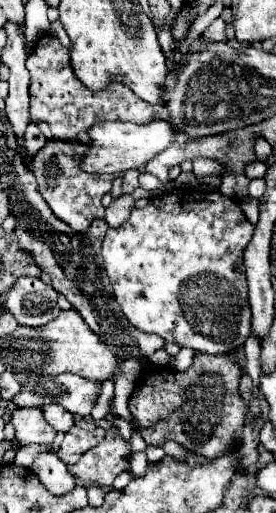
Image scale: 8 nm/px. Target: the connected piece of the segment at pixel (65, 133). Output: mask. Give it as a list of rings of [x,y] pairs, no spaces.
[[[47,34],[37,42],[35,50],[27,58],[27,70],[31,74],[31,120],[47,122],[53,138],[57,140],[75,140],[79,132],[87,132],[93,124],[105,120],[135,124],[147,124],[153,120],[153,106],[143,102],[139,96],[133,94],[131,88],[121,86],[119,82],[113,82],[111,86],[107,86],[107,90],[101,92],[85,88],[73,74],[69,50],[53,34]]]

